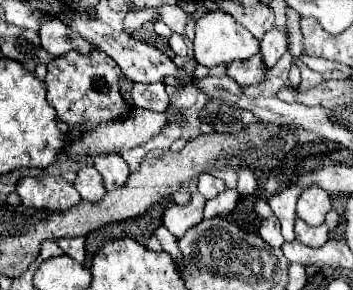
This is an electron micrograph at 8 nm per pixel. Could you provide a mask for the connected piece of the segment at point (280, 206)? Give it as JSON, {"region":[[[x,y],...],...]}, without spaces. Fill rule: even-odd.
{"region":[[[291,184],[289,188],[285,188],[283,192],[279,192],[277,196],[269,198],[269,206],[271,210],[275,212],[275,216],[279,218],[281,226],[283,226],[283,238],[287,242],[293,242],[295,240],[295,232],[293,232],[293,222],[297,218],[295,214],[295,204],[297,204],[297,198],[301,194],[301,188],[297,184]]]}

